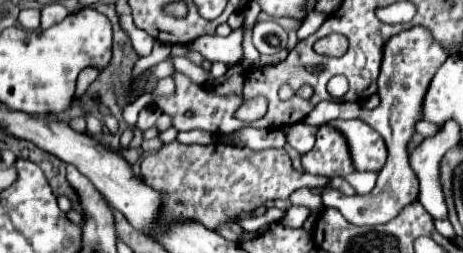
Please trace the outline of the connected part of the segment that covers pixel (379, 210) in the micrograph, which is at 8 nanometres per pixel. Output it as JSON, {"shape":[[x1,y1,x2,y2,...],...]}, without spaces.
{"shape":[[408,29,400,35,388,39,384,59,382,59,382,71,378,77,378,97,380,105,372,111,360,111,356,103,336,103,336,101,322,101,314,107,314,111,307,115,304,123,307,125,322,126,334,119,366,119,386,141,388,147,388,159,386,165,378,173,378,183,372,193,368,195,352,195,346,197,340,191,326,189,322,193,322,201,326,207,338,209,350,223,354,225,378,225,388,223,398,211,410,203,418,195,418,177,414,175,410,163,408,163,408,141,414,133,414,123,418,121,418,115,422,111,422,93,426,93,426,87,430,79,434,77,434,71,446,61,444,49,434,41,434,37,424,29]]}

